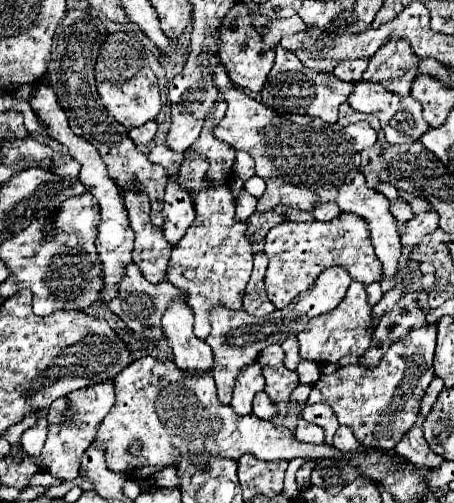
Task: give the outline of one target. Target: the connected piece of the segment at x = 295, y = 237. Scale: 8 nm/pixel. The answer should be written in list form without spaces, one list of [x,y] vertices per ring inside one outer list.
[[[341,213],[339,217],[335,217],[335,221],[325,223],[279,223],[267,233],[263,251],[269,257],[265,289],[269,301],[277,309],[287,307],[293,297],[297,297],[301,291],[307,291],[313,285],[313,281],[321,275],[321,271],[331,265],[347,269],[347,273],[355,281],[365,285],[381,281],[381,263],[373,253],[367,223],[355,213]]]

